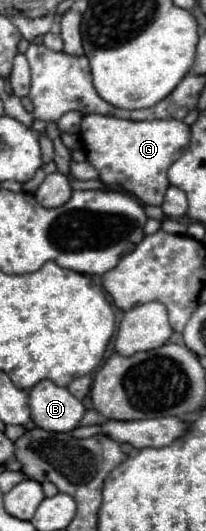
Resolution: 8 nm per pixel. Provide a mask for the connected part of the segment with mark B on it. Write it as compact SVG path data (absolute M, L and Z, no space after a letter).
M47 379L29 391L29 407L33 423L51 433L73 431L85 415L85 407L77 397Z

